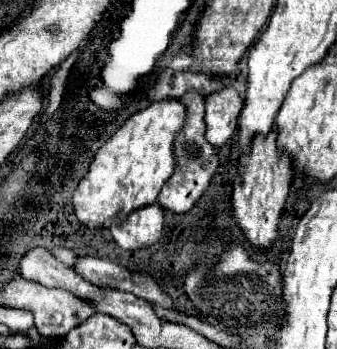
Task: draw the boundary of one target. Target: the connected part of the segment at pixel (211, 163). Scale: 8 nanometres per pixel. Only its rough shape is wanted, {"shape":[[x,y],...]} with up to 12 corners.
{"shape":[[203,96],[181,102],[189,118],[175,140],[179,166],[157,202],[187,212],[219,168],[205,140]]}

